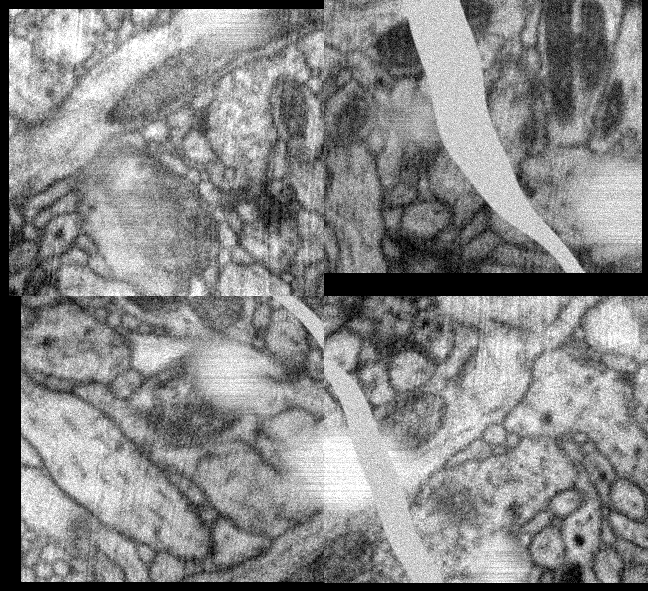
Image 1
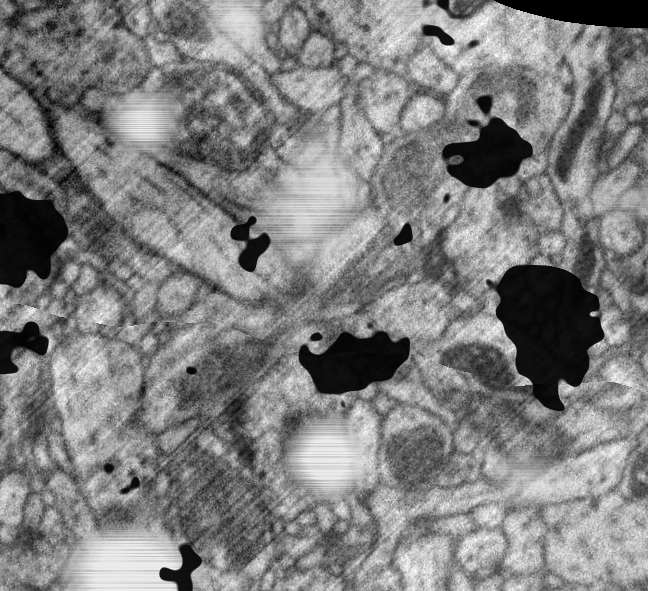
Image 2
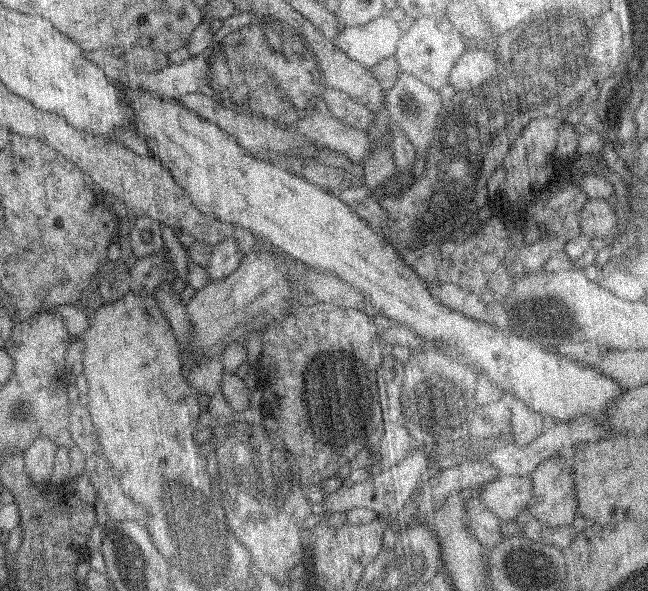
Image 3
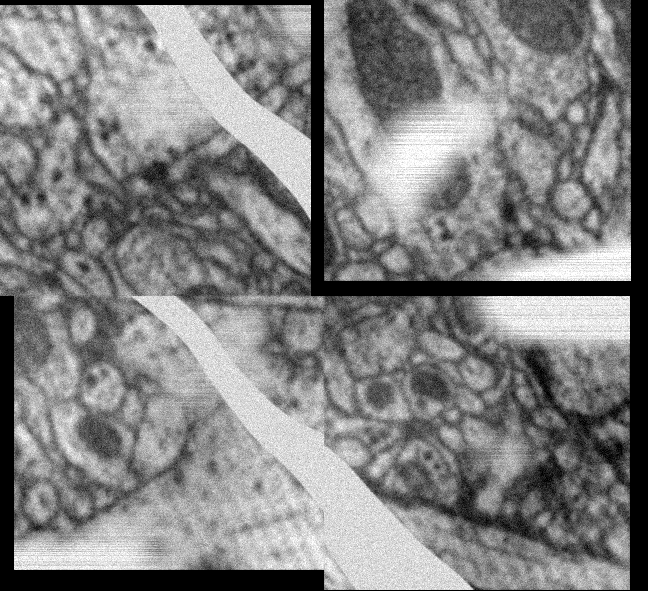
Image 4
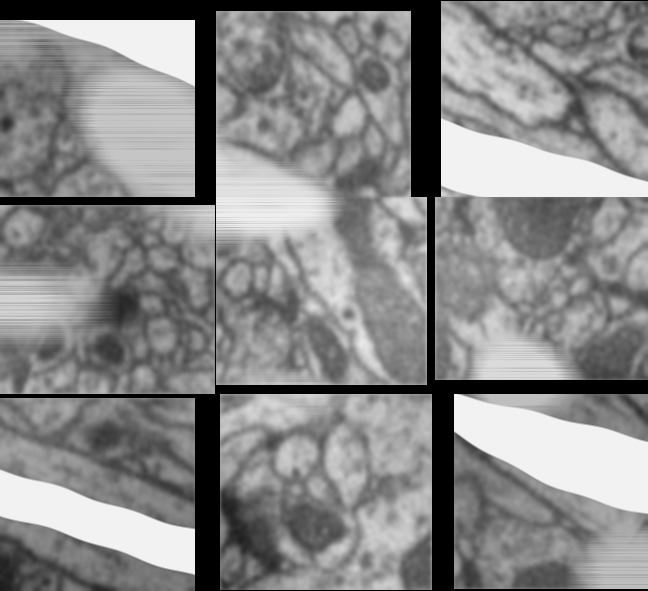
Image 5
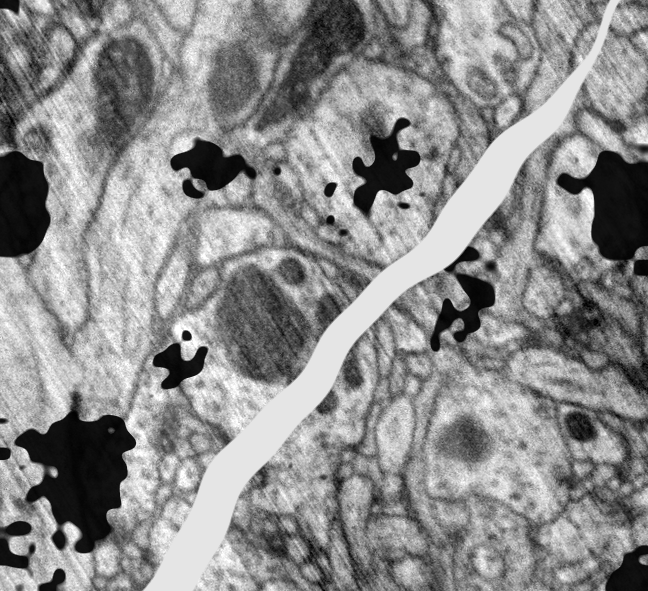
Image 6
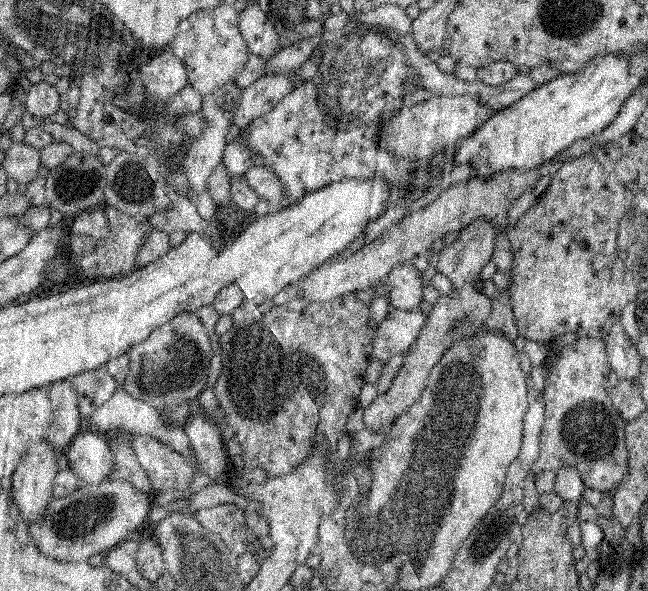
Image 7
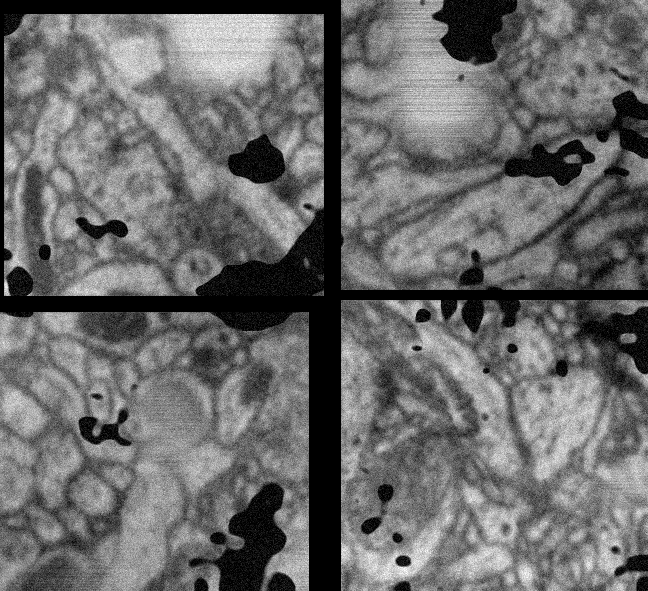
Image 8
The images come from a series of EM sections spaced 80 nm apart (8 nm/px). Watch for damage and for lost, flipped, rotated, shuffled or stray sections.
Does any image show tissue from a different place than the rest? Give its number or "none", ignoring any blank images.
6

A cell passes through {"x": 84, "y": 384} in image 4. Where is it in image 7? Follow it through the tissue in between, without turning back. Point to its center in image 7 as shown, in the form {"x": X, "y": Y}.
{"x": 90, "y": 459}

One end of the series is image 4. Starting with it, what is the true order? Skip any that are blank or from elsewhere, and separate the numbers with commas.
4, 7, 5, 3, 2, 8, 1

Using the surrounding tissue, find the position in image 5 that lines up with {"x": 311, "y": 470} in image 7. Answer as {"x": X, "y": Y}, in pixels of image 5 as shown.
{"x": 482, "y": 302}

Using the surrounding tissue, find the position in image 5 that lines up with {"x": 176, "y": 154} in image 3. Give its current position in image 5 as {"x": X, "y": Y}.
{"x": 605, "y": 128}

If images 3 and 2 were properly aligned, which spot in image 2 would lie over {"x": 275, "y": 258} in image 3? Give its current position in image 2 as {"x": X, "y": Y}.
{"x": 217, "y": 302}

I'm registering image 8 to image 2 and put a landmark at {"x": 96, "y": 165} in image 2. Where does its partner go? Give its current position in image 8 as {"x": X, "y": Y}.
{"x": 555, "y": 193}

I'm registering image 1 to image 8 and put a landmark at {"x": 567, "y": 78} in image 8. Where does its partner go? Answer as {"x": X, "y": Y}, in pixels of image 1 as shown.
{"x": 75, "y": 342}

